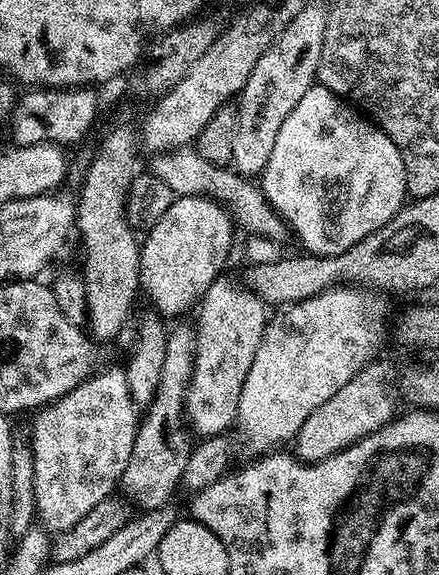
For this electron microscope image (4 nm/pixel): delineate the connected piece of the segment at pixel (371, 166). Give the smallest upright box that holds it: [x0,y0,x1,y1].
[261,82,409,257]

